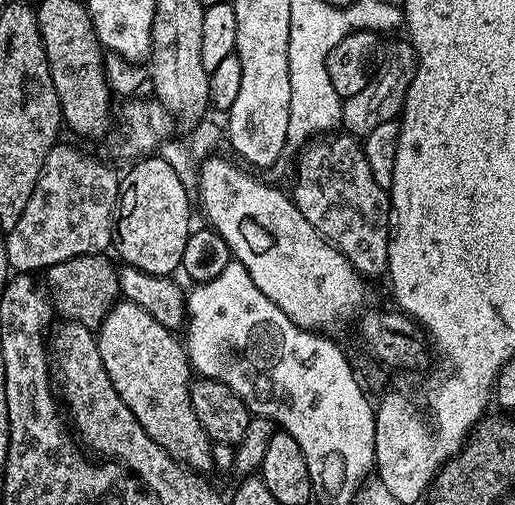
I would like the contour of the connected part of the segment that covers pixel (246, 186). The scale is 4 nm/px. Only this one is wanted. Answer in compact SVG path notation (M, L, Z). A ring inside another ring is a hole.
M218 154L210 155L201 164L201 208L205 211L208 227L211 227L227 242L233 251L233 259L247 266L247 274L251 274L251 282L295 322L295 326L310 330L329 330L344 320L358 315L366 307L366 277L359 275L347 262L344 254L333 247L317 233L315 226L303 218L303 214L295 206L292 195L288 191L280 192L261 180L252 176L252 171L244 172L240 163L232 164Z

